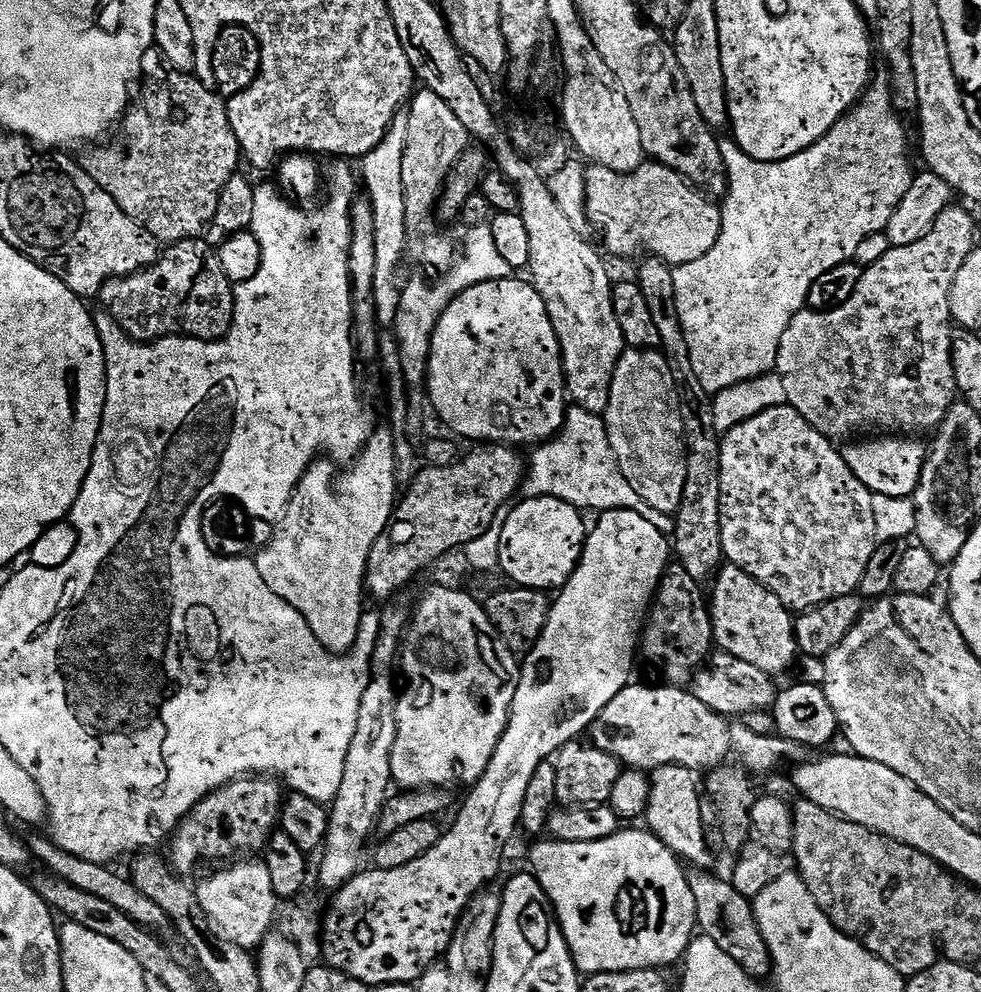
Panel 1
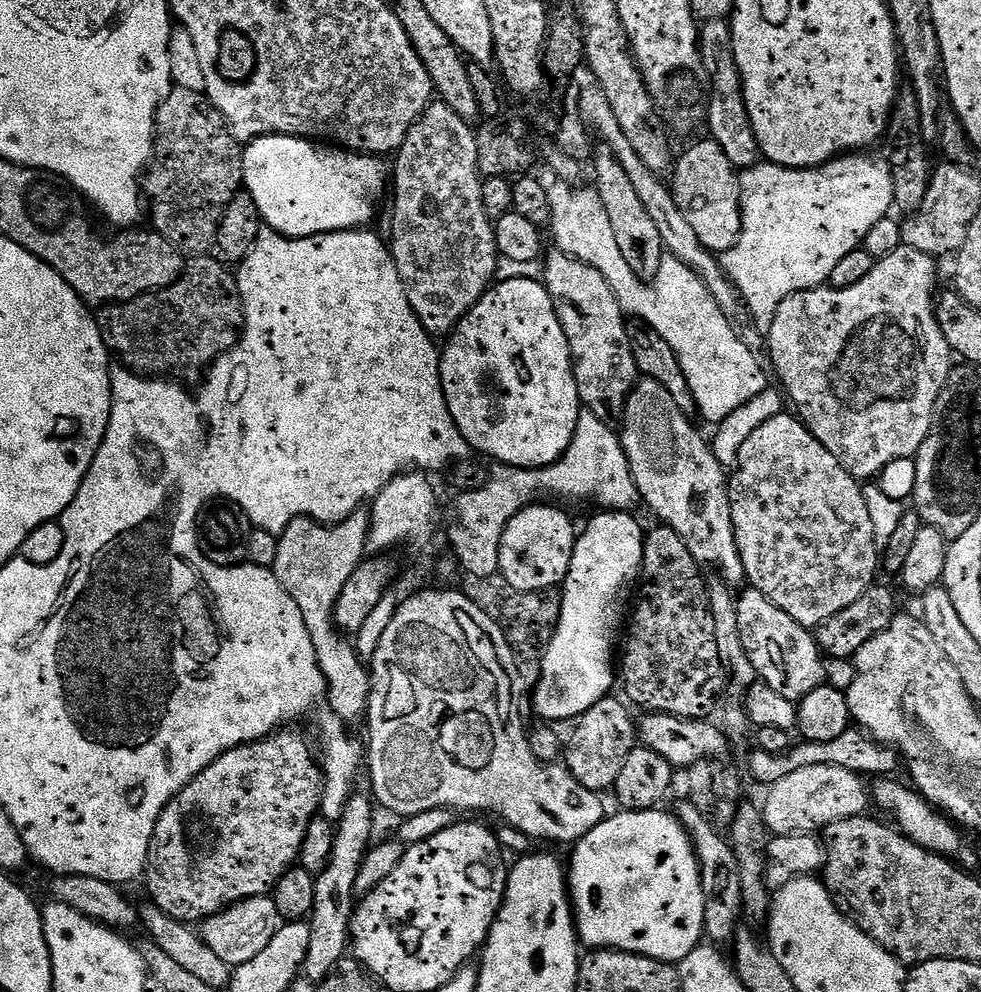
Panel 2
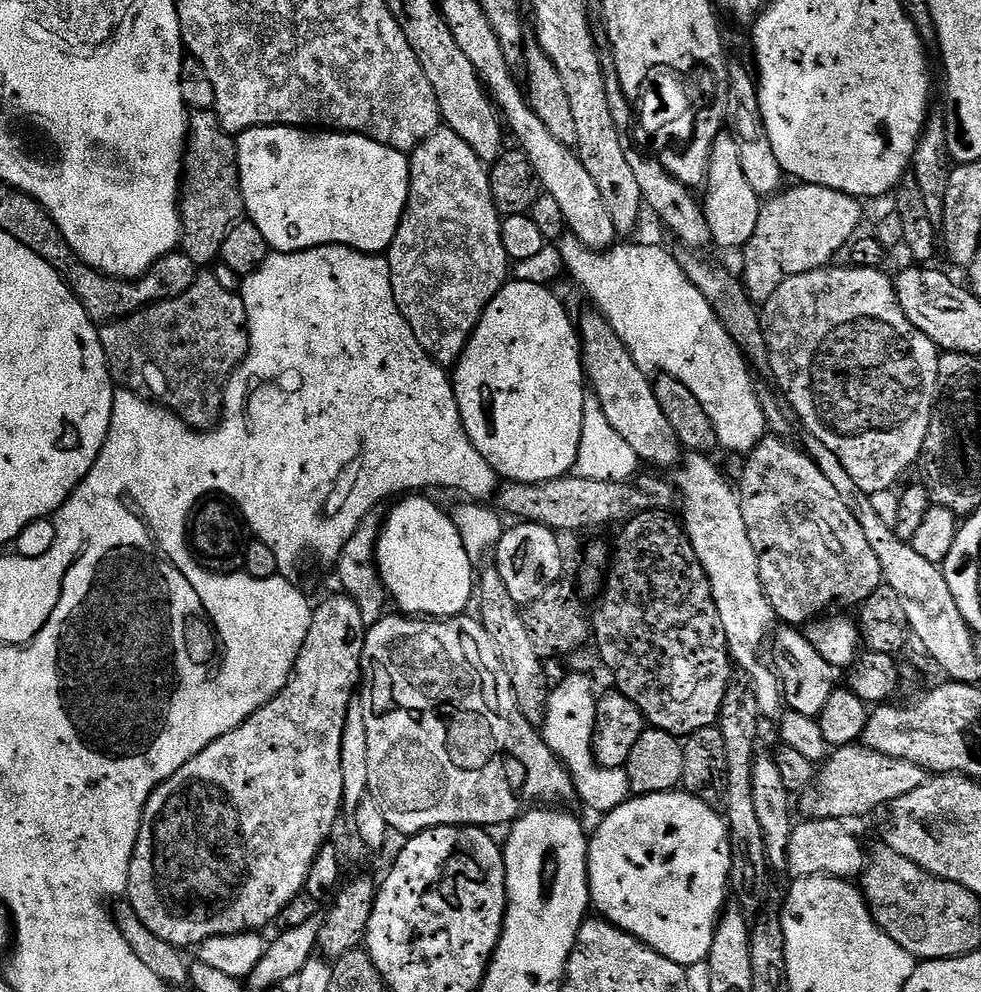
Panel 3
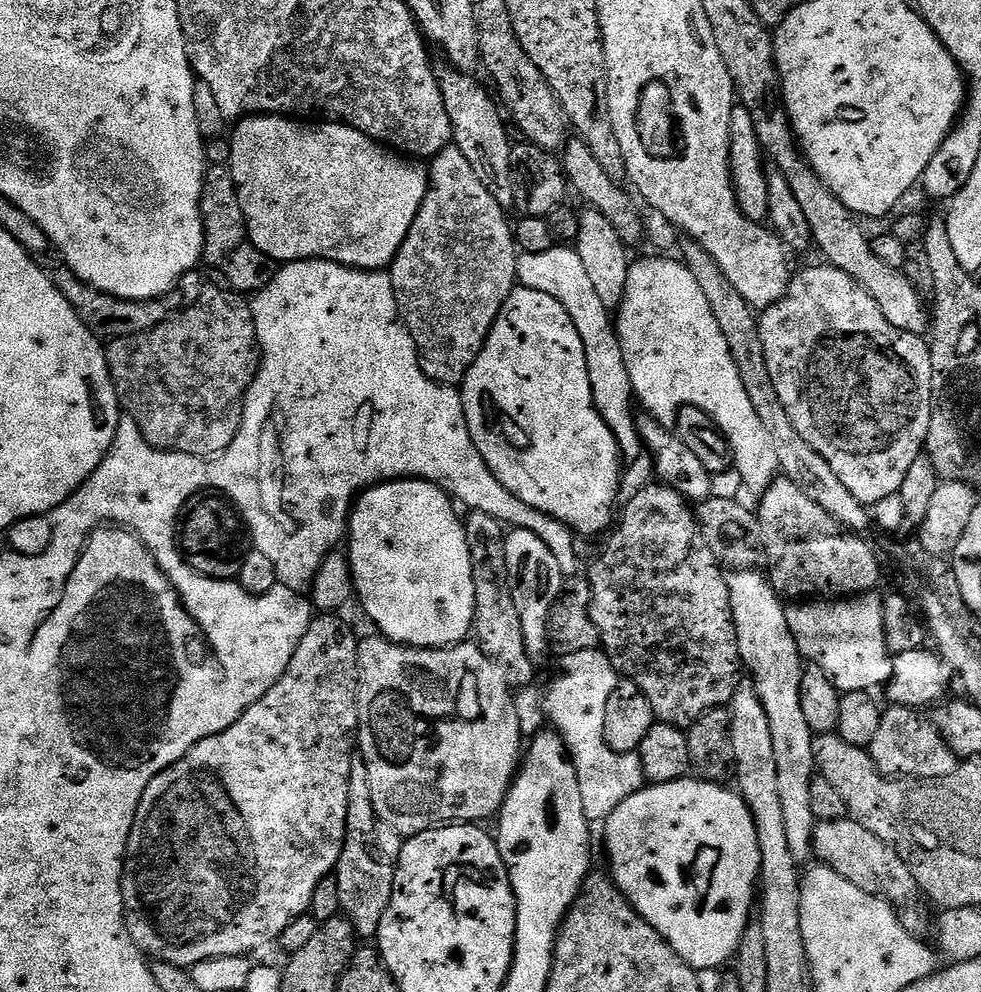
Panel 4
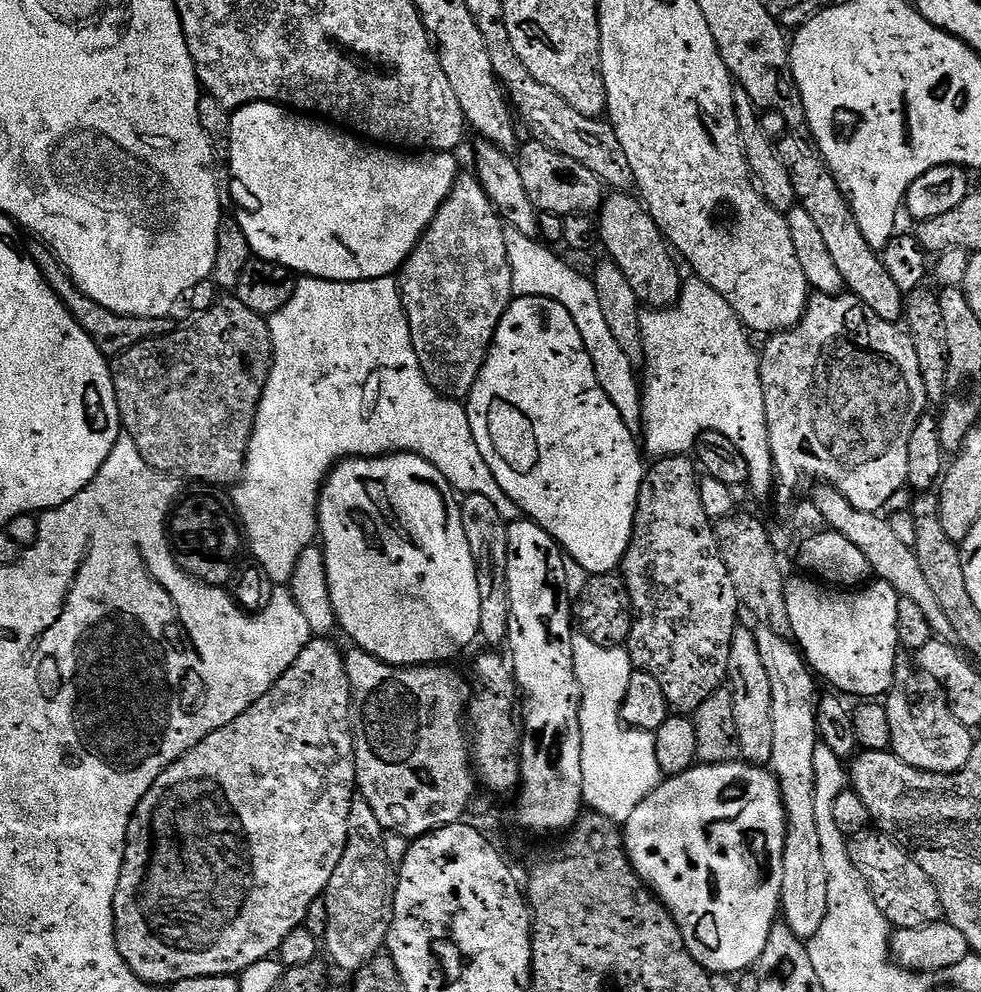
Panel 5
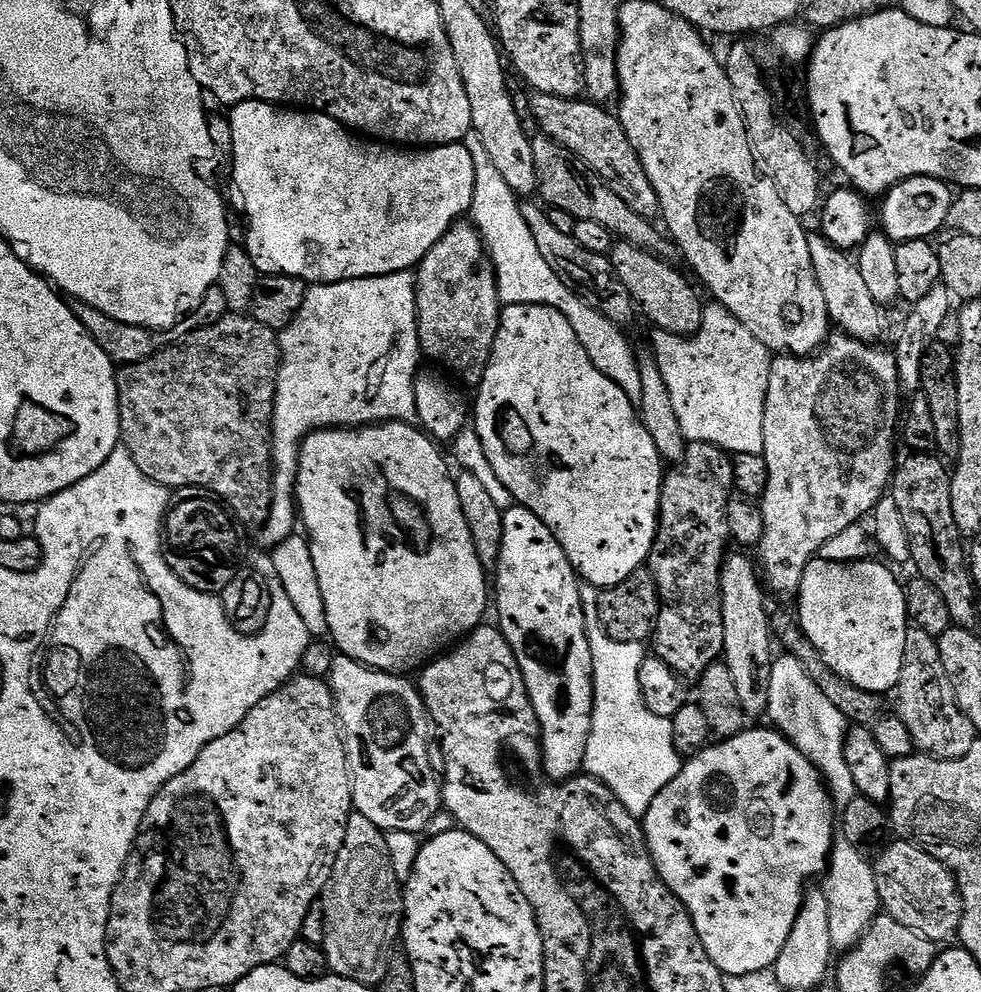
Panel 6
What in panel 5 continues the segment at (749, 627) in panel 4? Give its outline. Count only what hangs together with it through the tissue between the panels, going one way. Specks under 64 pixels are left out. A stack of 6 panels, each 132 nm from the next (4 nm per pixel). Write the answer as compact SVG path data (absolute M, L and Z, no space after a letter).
M763 626L755 629L758 642L758 654L762 654L762 666L766 666L766 674L770 674L770 690L772 691L772 713L774 714L774 754L770 765L771 771L780 782L780 793L784 799L784 808L788 812L788 833L786 834L786 850L782 854L782 898L780 911L783 923L794 930L794 934L802 941L810 941L818 934L822 926L822 918L826 918L826 894L828 893L828 875L822 863L822 845L818 835L818 822L814 814L814 750L818 743L816 731L816 706L818 703L817 681L808 667L799 647L791 639L784 639L774 631Z

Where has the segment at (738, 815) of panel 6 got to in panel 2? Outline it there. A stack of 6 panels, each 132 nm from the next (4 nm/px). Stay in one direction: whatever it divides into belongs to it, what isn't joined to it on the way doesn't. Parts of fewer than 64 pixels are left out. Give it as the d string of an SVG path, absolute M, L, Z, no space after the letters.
M617 811L617 816L609 815L571 849L570 903L581 945L589 944L587 947L592 950L610 948L613 952L633 952L675 965L702 943L704 895L700 863L696 861L688 831L671 811L664 811Z

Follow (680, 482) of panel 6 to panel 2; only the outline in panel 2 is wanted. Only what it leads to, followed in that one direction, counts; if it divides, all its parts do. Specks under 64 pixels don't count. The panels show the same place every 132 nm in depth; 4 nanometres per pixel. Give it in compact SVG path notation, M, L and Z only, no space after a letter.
M656 526L653 532L649 531L644 538L644 557L642 558L642 566L640 567L640 579L638 581L638 589L640 588L640 597L636 600L636 609L631 609L630 619L626 624L626 633L628 637L623 637L622 651L618 656L618 680L624 683L623 695L627 697L633 705L637 704L640 708L648 708L649 713L661 712L667 716L677 716L683 720L703 720L711 717L717 711L718 705L721 703L722 697L726 692L726 673L722 662L718 658L718 642L714 642L714 618L710 610L710 602L708 601L708 589L706 587L705 577L700 577L702 572L701 565L690 554L690 550L686 546L686 542L682 542L682 538L678 538L678 534L674 534L674 530L667 526Z

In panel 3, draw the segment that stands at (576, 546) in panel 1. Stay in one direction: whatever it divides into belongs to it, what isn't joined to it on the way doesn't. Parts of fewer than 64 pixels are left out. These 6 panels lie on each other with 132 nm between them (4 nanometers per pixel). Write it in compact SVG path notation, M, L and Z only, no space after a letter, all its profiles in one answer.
M520 522L515 526L517 528L509 527L496 544L494 566L502 574L502 582L506 582L510 598L514 598L516 604L527 606L542 598L542 594L546 594L546 590L550 590L550 586L554 586L554 582L565 575L564 552L560 549L561 537L546 526L527 522Z

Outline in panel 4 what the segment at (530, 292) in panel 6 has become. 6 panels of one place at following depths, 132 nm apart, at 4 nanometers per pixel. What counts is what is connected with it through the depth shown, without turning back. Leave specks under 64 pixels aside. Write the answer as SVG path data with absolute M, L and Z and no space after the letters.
M554 246L542 254L523 253L516 261L516 279L521 288L542 290L542 294L558 298L558 302L562 302L562 306L570 314L578 330L578 338L582 338L582 350L586 350L586 370L590 378L592 407L598 410L602 422L610 426L618 442L621 457L628 462L636 460L642 455L642 441L637 413L632 413L634 397L630 370L626 370L626 358L622 354L622 346L610 310L602 306L598 299L575 247Z

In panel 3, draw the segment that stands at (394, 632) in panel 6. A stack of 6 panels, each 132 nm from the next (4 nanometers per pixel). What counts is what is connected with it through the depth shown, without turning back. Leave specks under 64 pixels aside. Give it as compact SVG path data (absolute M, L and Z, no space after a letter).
M408 494L403 497L396 505L383 517L382 527L380 529L380 537L377 540L376 546L376 568L380 573L380 580L384 584L384 589L387 595L394 601L401 613L413 618L435 618L437 620L448 620L451 616L458 616L469 611L468 603L473 603L474 600L474 564L466 554L466 549L462 544L462 537L455 529L451 515L447 511L443 512L438 505L432 500L427 500L427 495L424 494Z

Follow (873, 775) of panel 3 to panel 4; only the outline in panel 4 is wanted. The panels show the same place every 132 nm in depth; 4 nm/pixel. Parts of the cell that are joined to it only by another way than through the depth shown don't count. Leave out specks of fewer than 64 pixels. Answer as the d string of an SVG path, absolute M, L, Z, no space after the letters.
M885 707L880 718L878 735L867 749L876 769L889 778L911 778L921 782L946 778L946 774L954 774L958 766L957 756L933 721L914 708Z

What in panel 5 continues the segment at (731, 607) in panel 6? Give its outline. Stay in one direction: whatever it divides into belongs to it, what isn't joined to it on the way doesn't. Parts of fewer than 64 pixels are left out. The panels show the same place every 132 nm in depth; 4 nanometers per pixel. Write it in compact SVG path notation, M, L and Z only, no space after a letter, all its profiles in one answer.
M737 627L730 646L730 691L734 702L734 726L738 726L740 755L749 764L771 765L774 754L774 714L770 674L762 666L762 654L758 654L755 631L750 627Z

